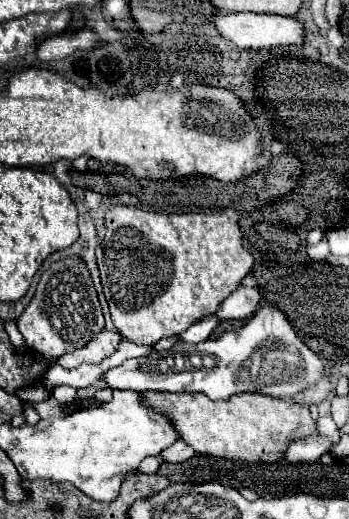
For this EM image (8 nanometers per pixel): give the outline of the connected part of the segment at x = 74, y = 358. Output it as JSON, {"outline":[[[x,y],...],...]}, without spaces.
{"outline":[[[103,330],[87,346],[63,355],[57,362],[67,369],[76,368],[79,364],[99,364],[117,350],[119,340],[121,336],[117,332]]]}

